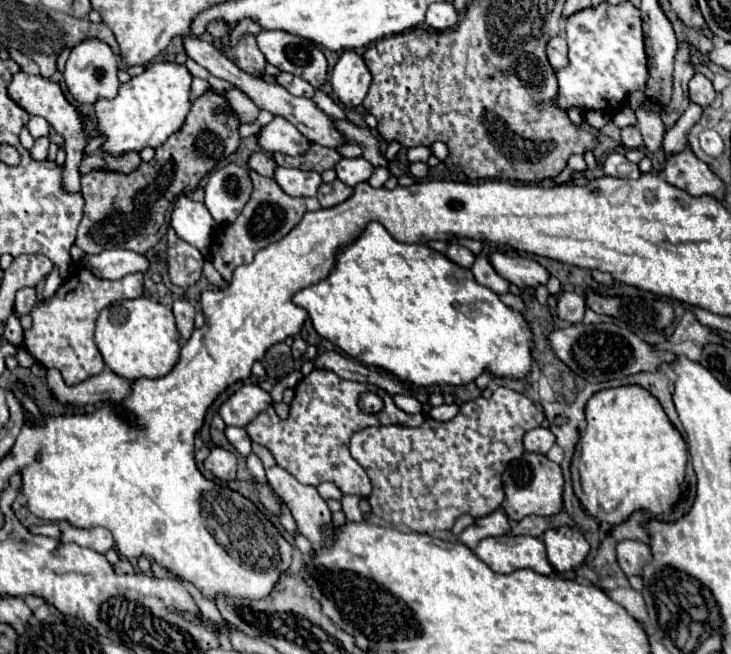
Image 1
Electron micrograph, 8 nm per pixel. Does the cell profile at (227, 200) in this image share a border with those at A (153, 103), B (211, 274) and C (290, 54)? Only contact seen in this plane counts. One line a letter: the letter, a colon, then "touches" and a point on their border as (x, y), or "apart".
A: apart
B: apart
C: apart

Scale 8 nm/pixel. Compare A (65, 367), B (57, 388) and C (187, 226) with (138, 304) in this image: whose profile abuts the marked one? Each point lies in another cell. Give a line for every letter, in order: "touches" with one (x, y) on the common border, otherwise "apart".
A: touches (96, 322)
B: touches (118, 375)
C: apart

